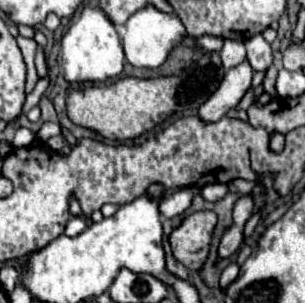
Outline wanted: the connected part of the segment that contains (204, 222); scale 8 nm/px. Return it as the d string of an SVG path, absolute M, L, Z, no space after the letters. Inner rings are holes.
M194 212L184 218L184 222L170 234L170 246L172 254L178 262L182 262L190 270L200 270L204 266L198 264L198 250L194 248L204 246L204 250L210 252L212 232L216 228L216 214L214 212Z

